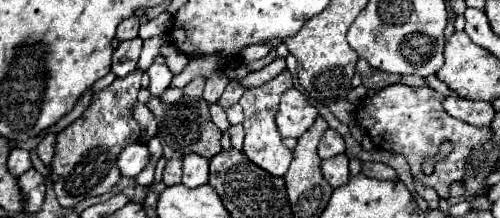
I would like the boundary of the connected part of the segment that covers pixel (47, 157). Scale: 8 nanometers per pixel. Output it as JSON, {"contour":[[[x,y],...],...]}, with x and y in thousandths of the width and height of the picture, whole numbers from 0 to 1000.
{"contour":[[[96,610],[92,628],[88,628],[88,647],[80,647],[80,665],[76,665],[76,683],[72,683],[72,702],[76,702],[76,720],[80,720],[80,739],[88,748],[88,757],[96,757],[100,739],[104,739],[104,711],[108,711],[108,610]]]}

